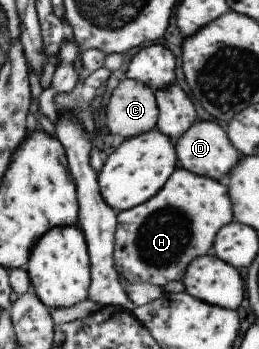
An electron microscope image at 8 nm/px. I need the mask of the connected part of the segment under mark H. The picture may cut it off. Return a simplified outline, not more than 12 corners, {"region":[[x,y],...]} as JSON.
{"region":[[177,169],[118,214],[130,283],[180,281],[231,207],[219,181]]}

